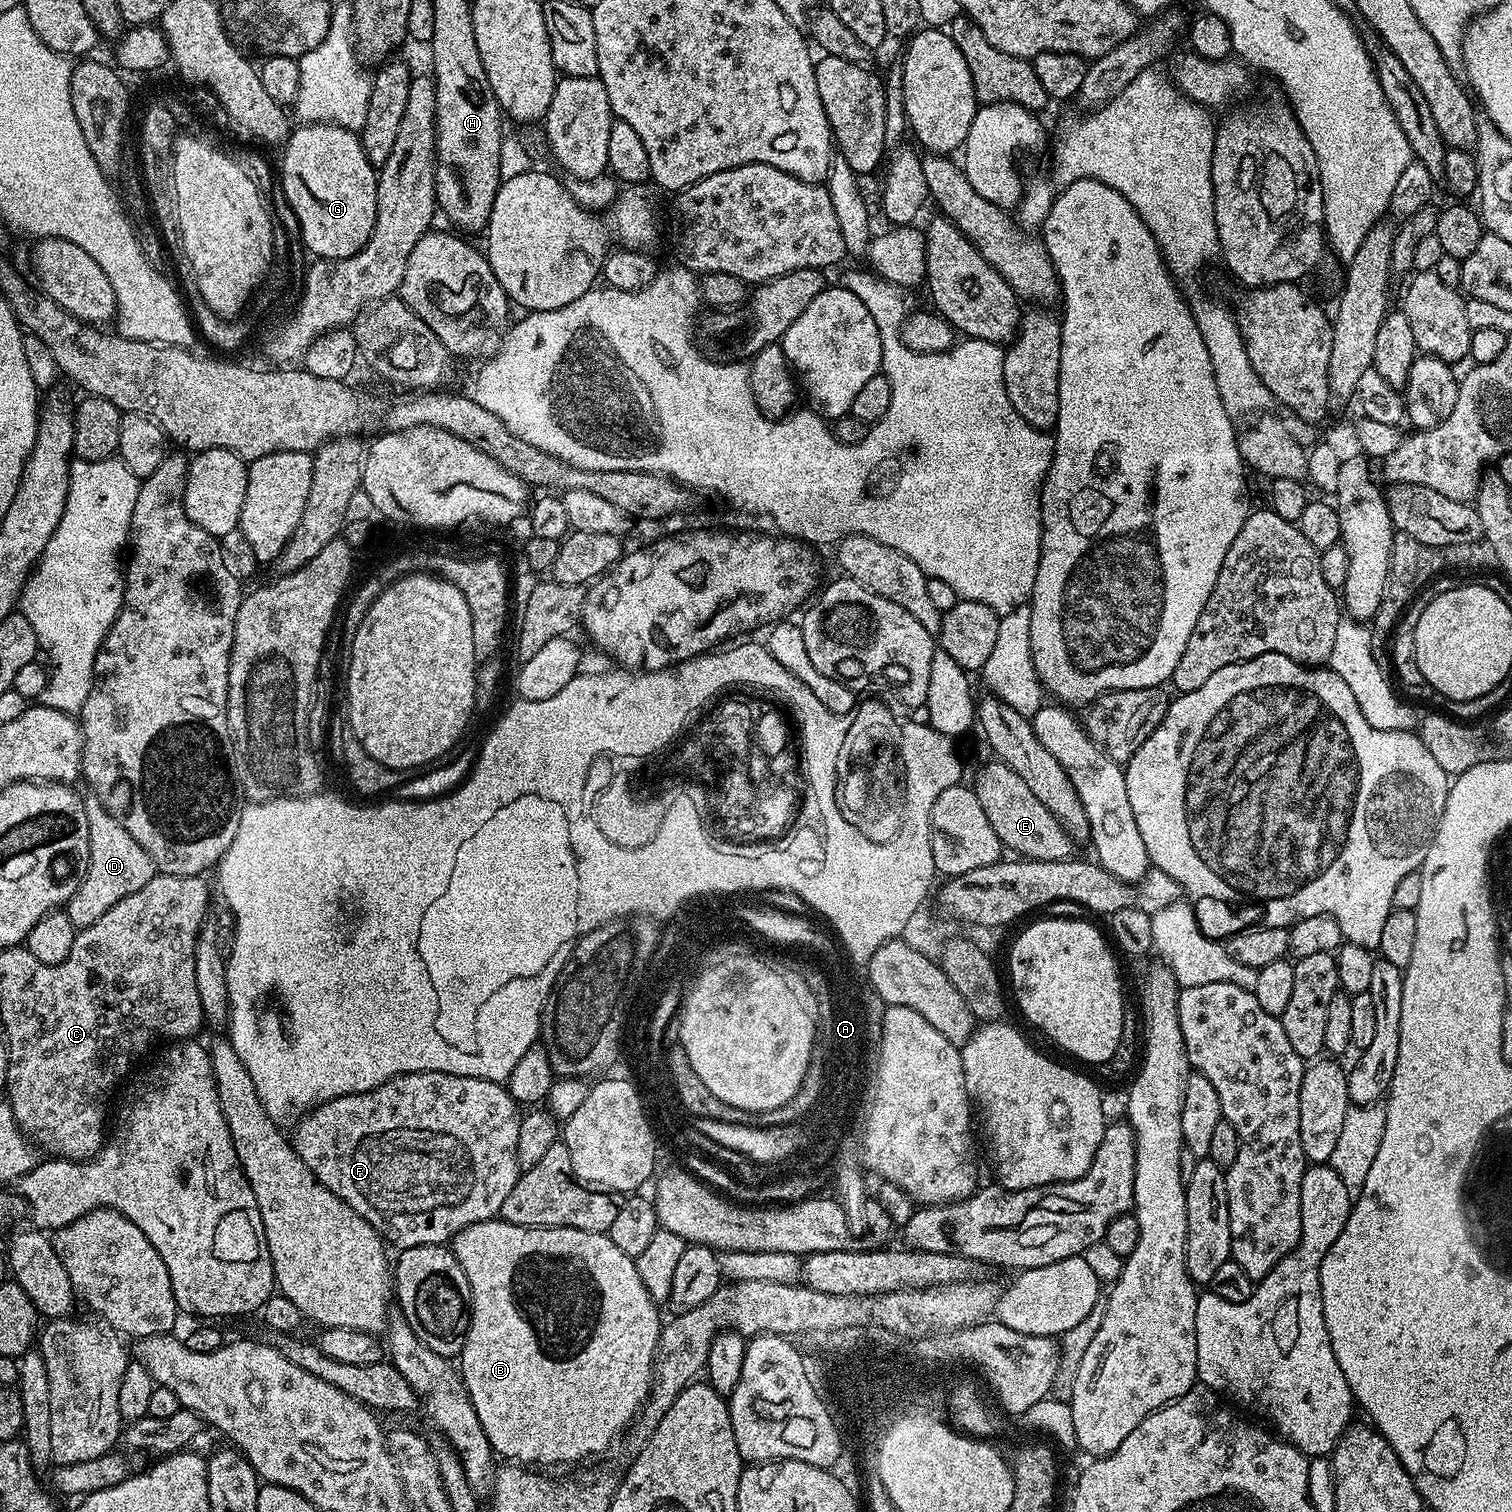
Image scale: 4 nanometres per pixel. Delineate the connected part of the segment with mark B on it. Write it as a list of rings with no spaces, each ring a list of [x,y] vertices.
[[[499,1218],[463,1228],[457,1236],[452,1237],[450,1251],[458,1258],[466,1274],[466,1282],[470,1282],[472,1295],[472,1313],[468,1333],[458,1357],[458,1371],[493,1453],[497,1457],[505,1456],[505,1461],[521,1466],[580,1464],[591,1456],[602,1455],[619,1436],[625,1435],[626,1429],[643,1408],[648,1393],[652,1391],[662,1319],[656,1309],[659,1308],[657,1301],[646,1294],[646,1286],[642,1286],[642,1278],[638,1278],[635,1259],[622,1254],[622,1250],[618,1250],[618,1246],[614,1246],[614,1242],[610,1242],[608,1235],[602,1232],[573,1228],[523,1228]]]

